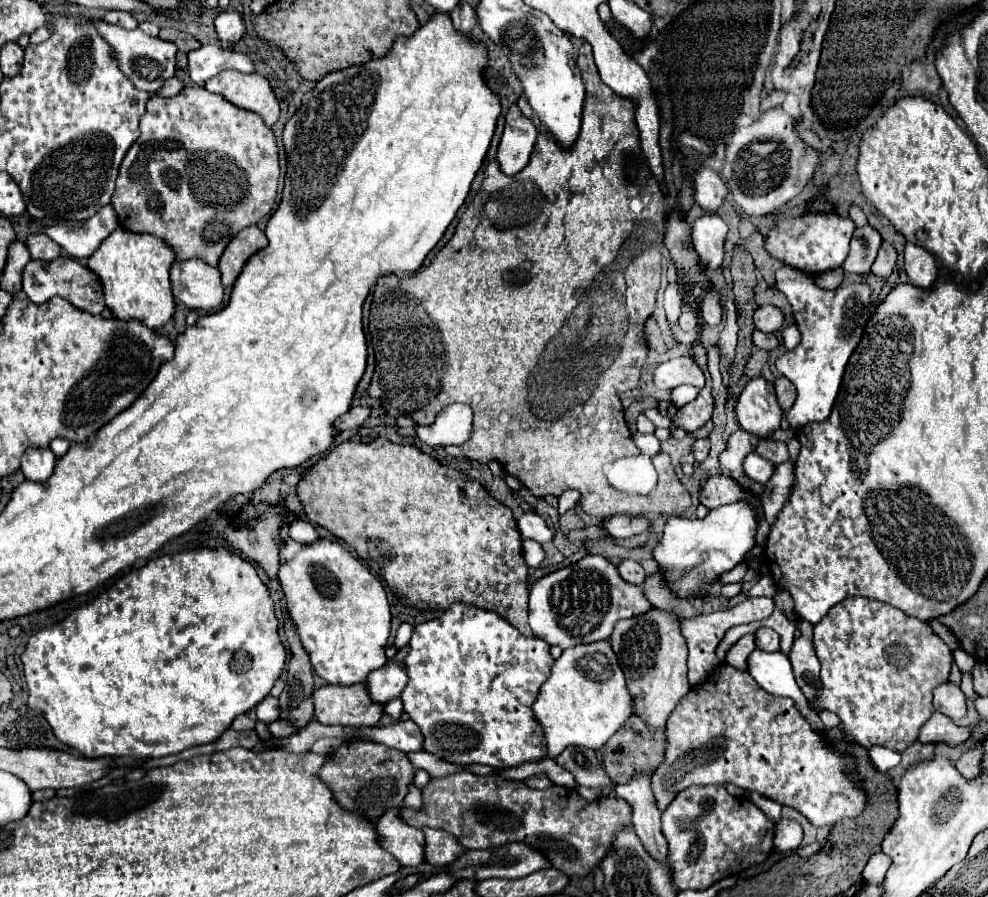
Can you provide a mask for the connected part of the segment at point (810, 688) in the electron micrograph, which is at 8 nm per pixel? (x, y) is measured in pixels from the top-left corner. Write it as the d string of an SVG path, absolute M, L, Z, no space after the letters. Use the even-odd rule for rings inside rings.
M799 620L797 628L801 630L801 638L797 638L793 642L791 652L789 652L789 662L793 666L793 674L797 678L799 688L811 700L821 688L821 682L819 682L819 660L817 660L817 656L813 652L813 644L811 644L813 626L811 626L811 622Z

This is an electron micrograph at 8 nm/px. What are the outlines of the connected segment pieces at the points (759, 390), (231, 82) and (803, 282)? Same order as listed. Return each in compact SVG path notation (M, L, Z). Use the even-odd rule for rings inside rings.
M763 376L751 378L735 406L739 426L759 438L767 438L771 432L779 430L781 414L783 412L777 404L773 384Z
M225 70L205 82L205 88L213 94L225 96L231 104L257 112L267 126L273 126L279 118L279 100L269 86L269 80L259 74L241 74L237 70Z
M785 264L777 270L777 290L787 296L801 330L799 346L777 360L777 370L797 388L797 400L787 412L787 418L791 428L799 428L809 422L823 422L831 414L845 364L861 340L863 326L871 316L871 310L867 308L871 304L871 290L865 284L843 286L831 292L821 290L805 272Z

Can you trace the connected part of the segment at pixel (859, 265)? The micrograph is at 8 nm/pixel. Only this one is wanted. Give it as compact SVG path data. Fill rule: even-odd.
M867 224L863 228L857 228L851 238L851 252L845 262L847 272L853 272L853 274L871 272L879 246L881 246L881 236L873 226Z

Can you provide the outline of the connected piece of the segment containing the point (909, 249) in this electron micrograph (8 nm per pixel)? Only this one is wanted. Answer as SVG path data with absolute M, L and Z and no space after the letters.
M913 242L905 244L905 272L909 282L919 288L929 288L937 280L937 258L933 254L921 250L921 246L913 246Z

